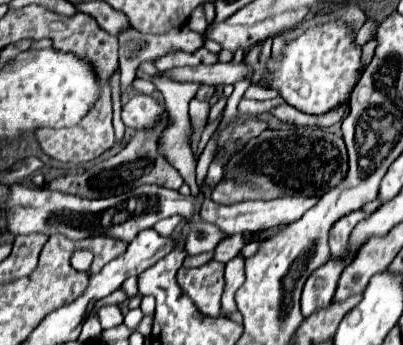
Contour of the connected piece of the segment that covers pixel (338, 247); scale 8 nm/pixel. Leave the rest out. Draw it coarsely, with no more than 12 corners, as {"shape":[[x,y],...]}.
{"shape":[[349,212],[329,232],[331,254],[345,252],[351,230],[367,214]]}

